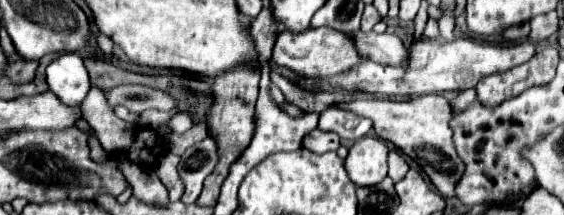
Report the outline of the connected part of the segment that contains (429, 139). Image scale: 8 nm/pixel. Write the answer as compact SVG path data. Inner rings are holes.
M428 94L416 96L410 102L394 102L394 100L356 100L350 104L340 104L340 108L352 110L358 116L366 116L374 122L374 132L378 138L392 142L406 156L422 164L422 170L428 174L432 184L442 196L456 196L456 184L464 174L464 164L454 148L452 140L452 110L444 96Z

